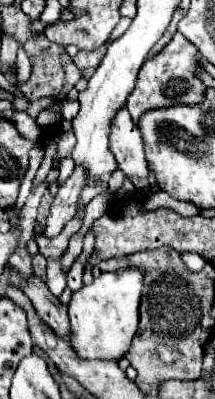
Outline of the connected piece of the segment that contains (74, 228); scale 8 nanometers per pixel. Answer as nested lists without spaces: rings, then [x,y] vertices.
[[[83,214],[70,220],[61,233],[55,238],[47,238],[44,234],[39,236],[33,235],[33,239],[37,242],[42,249],[39,249],[39,253],[43,254],[46,259],[57,260],[67,250],[69,240],[74,232],[78,232],[82,226]]]

